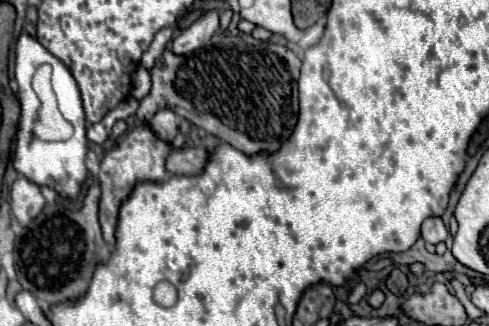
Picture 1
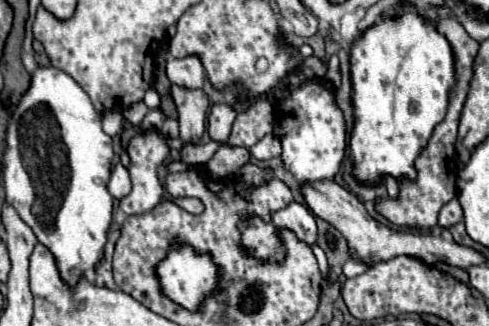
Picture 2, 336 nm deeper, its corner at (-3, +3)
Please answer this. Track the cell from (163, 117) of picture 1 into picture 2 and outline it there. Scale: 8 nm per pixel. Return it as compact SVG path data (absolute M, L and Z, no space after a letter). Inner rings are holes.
M186 55L182 59L170 57L166 65L166 75L174 85L180 85L186 89L202 89L206 71L198 55Z

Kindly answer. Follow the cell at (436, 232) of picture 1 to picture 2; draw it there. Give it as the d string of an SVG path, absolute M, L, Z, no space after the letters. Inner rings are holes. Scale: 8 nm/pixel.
M452 199L450 203L446 203L440 213L438 213L438 225L440 227L452 227L454 223L458 223L462 219L462 207L458 203L458 199Z

